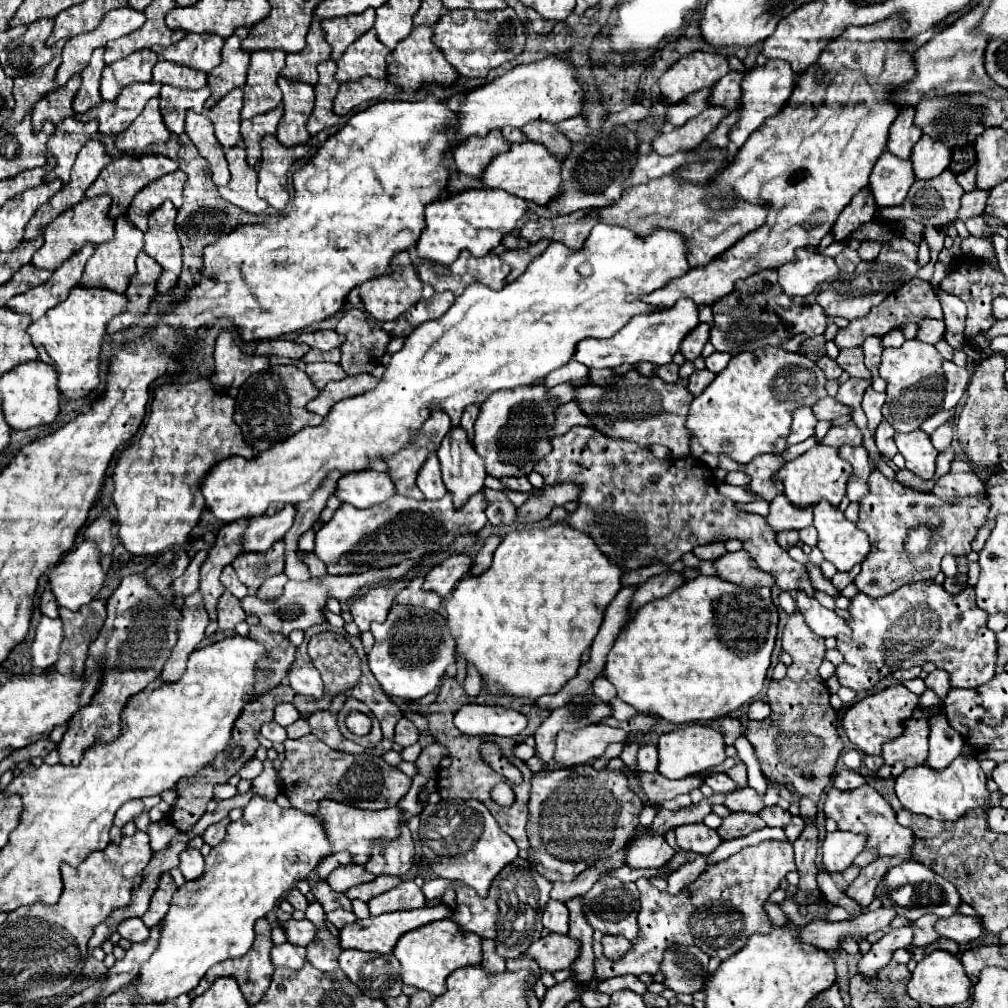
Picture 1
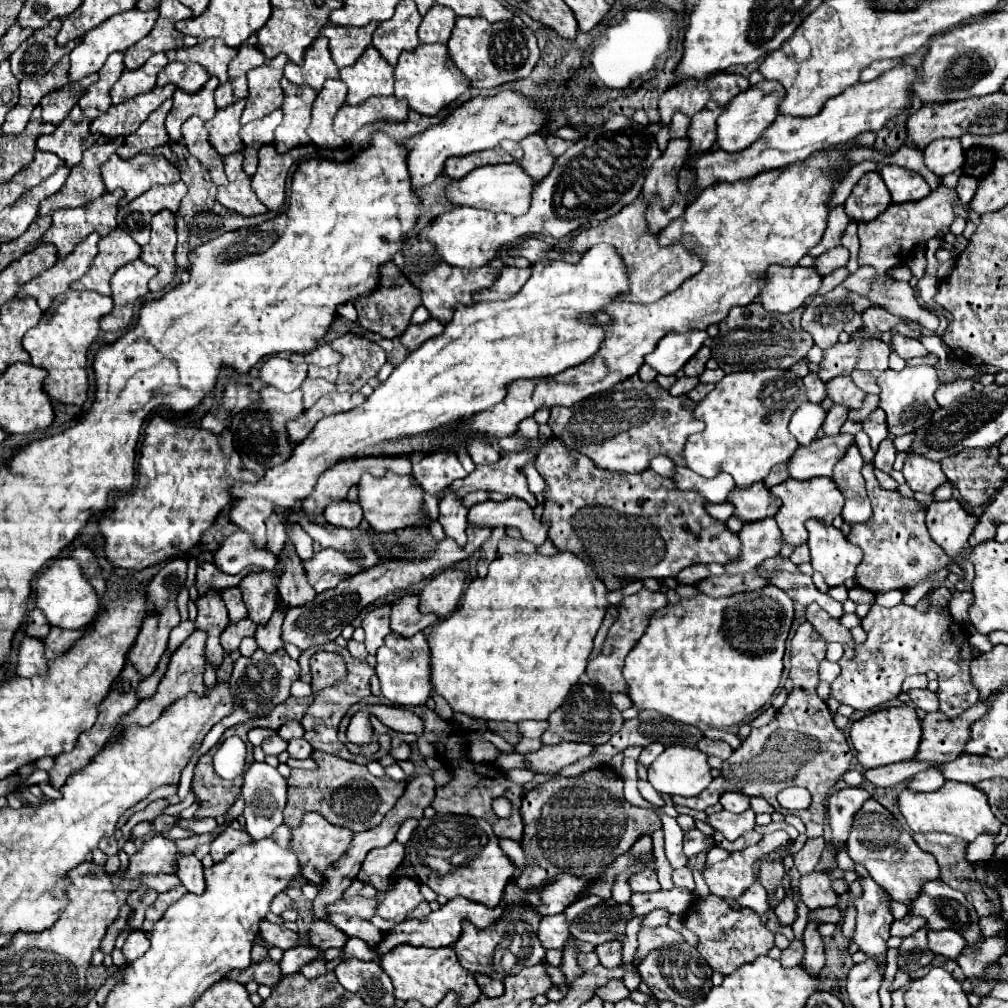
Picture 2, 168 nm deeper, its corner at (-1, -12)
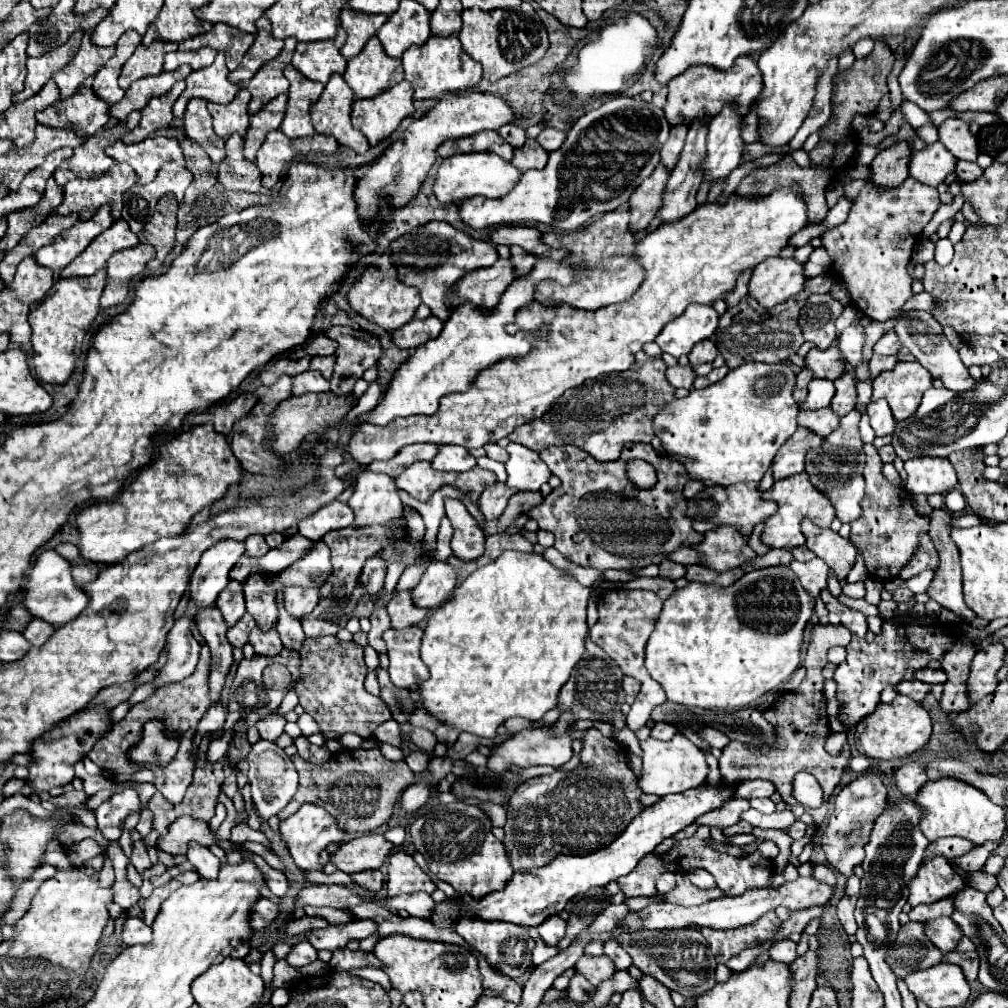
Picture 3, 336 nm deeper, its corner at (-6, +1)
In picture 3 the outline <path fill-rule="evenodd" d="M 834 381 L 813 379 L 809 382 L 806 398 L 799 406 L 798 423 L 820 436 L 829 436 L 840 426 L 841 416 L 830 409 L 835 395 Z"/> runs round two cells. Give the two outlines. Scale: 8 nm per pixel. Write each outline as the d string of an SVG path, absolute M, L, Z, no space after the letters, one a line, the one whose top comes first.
M813 379L813 381L809 382L805 400L798 404L799 410L812 412L830 407L835 391L834 381Z
M827 407L812 412L799 411L798 423L799 426L804 426L804 428L826 437L839 428L841 418L839 414L834 413L833 409Z

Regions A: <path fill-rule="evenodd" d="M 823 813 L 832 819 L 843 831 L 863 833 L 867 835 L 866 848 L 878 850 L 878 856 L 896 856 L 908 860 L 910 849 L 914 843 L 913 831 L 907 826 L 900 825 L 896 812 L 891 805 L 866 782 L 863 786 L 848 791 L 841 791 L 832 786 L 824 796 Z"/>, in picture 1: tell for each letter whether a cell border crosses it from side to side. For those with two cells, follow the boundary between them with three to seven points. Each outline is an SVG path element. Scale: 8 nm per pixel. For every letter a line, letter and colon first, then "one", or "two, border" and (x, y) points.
A: one

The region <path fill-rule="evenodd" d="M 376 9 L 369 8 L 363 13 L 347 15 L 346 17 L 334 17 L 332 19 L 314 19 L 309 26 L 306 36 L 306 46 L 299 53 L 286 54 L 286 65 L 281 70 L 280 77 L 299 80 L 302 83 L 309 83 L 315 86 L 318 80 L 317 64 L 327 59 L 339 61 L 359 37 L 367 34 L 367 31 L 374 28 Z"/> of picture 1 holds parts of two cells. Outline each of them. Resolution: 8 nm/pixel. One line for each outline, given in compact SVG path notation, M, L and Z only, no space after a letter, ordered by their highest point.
M369 8L363 13L320 20L325 40L331 46L330 59L339 61L354 41L374 28L375 18L376 9Z
M314 19L307 32L306 46L299 53L286 54L286 65L280 77L315 86L318 80L317 64L330 59L331 53L320 20Z

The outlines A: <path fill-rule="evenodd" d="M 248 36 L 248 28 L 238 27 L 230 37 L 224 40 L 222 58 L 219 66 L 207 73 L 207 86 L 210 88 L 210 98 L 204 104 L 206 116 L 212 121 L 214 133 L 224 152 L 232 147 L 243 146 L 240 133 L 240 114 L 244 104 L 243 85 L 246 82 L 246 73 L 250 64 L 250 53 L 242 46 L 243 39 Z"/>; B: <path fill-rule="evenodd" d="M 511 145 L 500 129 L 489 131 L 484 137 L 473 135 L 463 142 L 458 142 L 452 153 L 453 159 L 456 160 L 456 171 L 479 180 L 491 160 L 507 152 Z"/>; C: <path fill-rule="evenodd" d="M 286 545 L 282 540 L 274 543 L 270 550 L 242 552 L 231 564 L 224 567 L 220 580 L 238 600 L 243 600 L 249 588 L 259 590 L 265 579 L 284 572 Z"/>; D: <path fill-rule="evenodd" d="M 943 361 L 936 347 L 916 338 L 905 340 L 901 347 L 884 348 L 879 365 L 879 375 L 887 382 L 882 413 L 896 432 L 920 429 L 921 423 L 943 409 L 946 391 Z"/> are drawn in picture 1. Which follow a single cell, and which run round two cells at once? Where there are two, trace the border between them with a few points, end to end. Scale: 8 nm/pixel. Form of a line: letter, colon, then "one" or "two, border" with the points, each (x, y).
A: two, border (241, 88), (232, 88), (205, 111)
B: one
C: two, border (231, 564), (238, 579), (248, 588)
D: one

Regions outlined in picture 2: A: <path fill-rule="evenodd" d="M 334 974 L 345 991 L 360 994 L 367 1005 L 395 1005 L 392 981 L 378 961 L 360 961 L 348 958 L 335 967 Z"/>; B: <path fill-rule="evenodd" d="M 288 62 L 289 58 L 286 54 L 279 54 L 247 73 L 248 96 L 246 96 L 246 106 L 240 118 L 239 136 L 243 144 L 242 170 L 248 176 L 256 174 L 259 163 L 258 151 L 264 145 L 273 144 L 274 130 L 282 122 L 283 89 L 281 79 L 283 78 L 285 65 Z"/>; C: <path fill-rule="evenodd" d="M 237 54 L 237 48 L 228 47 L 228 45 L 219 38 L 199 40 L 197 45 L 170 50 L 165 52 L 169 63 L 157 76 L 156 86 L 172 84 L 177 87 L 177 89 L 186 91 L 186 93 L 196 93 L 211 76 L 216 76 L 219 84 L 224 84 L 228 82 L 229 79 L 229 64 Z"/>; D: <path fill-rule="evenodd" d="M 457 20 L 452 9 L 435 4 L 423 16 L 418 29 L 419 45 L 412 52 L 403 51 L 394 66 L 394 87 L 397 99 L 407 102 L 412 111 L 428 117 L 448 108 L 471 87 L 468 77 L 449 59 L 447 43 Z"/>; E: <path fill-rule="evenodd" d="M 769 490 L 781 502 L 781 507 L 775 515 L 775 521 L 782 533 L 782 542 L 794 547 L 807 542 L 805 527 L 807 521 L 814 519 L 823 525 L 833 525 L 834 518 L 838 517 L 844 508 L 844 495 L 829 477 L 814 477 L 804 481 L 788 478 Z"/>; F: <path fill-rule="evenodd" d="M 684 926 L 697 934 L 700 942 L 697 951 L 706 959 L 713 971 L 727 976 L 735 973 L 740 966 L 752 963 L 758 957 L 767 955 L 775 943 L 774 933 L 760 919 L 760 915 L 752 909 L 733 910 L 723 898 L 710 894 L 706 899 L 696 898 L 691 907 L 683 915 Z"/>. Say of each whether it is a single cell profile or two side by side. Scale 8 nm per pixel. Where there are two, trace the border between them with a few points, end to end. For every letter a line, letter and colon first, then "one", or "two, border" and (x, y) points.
A: one
B: two, border (280, 109), (277, 108), (261, 118), (248, 121), (241, 126)
C: two, border (169, 62), (171, 60), (195, 61), (211, 75)
D: two, border (419, 44), (432, 42), (446, 44)
E: one
F: one

